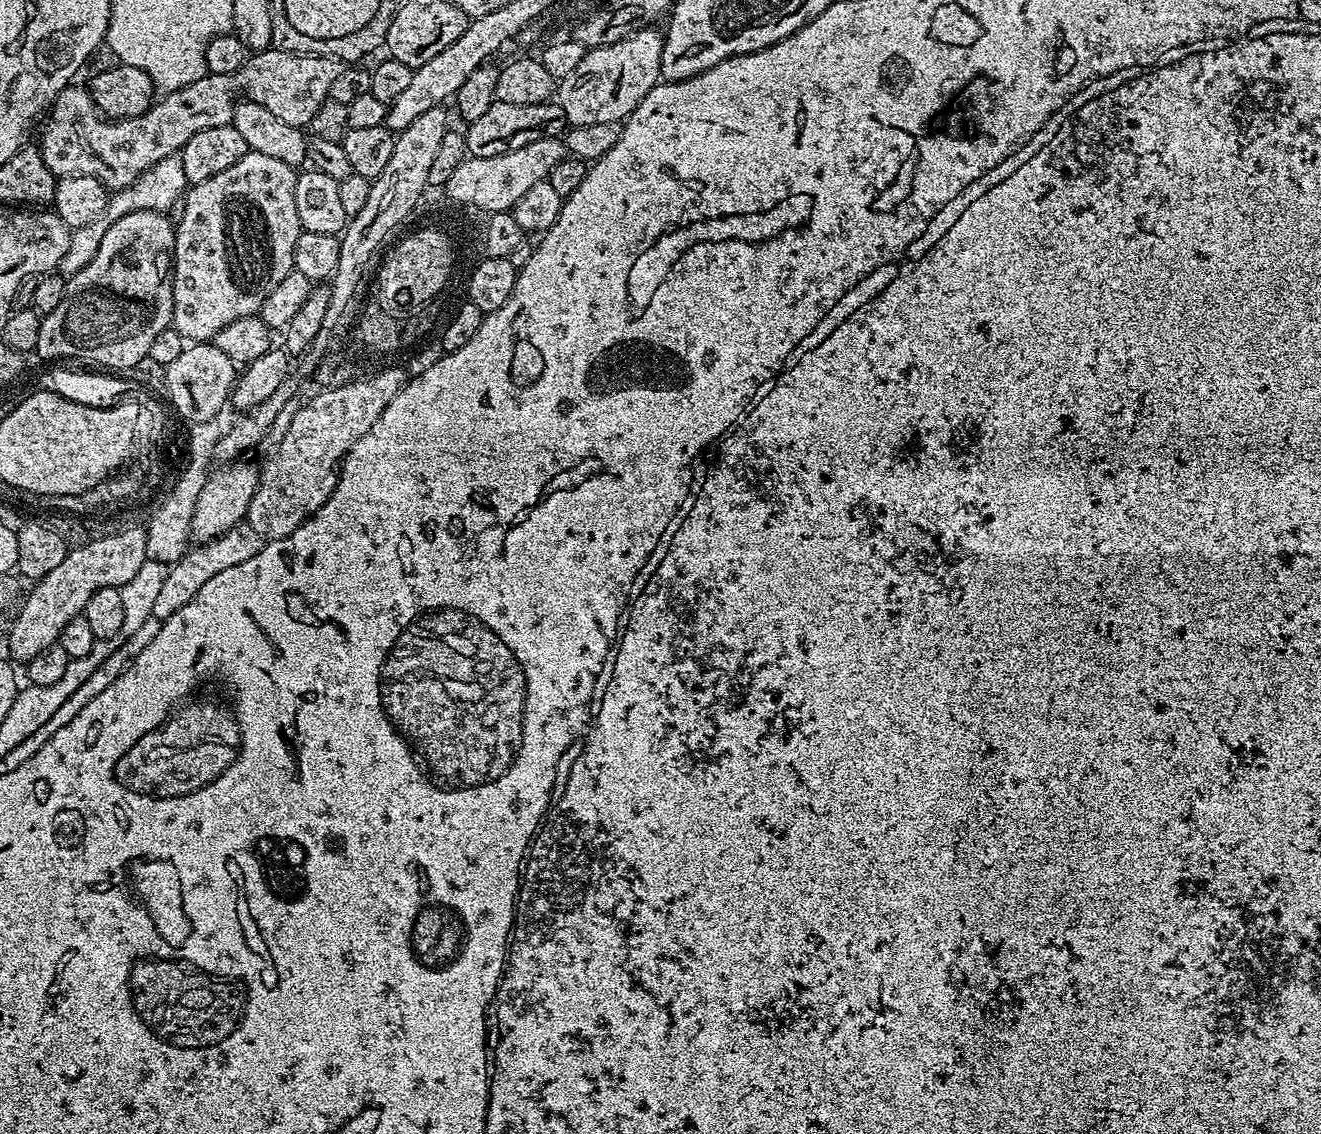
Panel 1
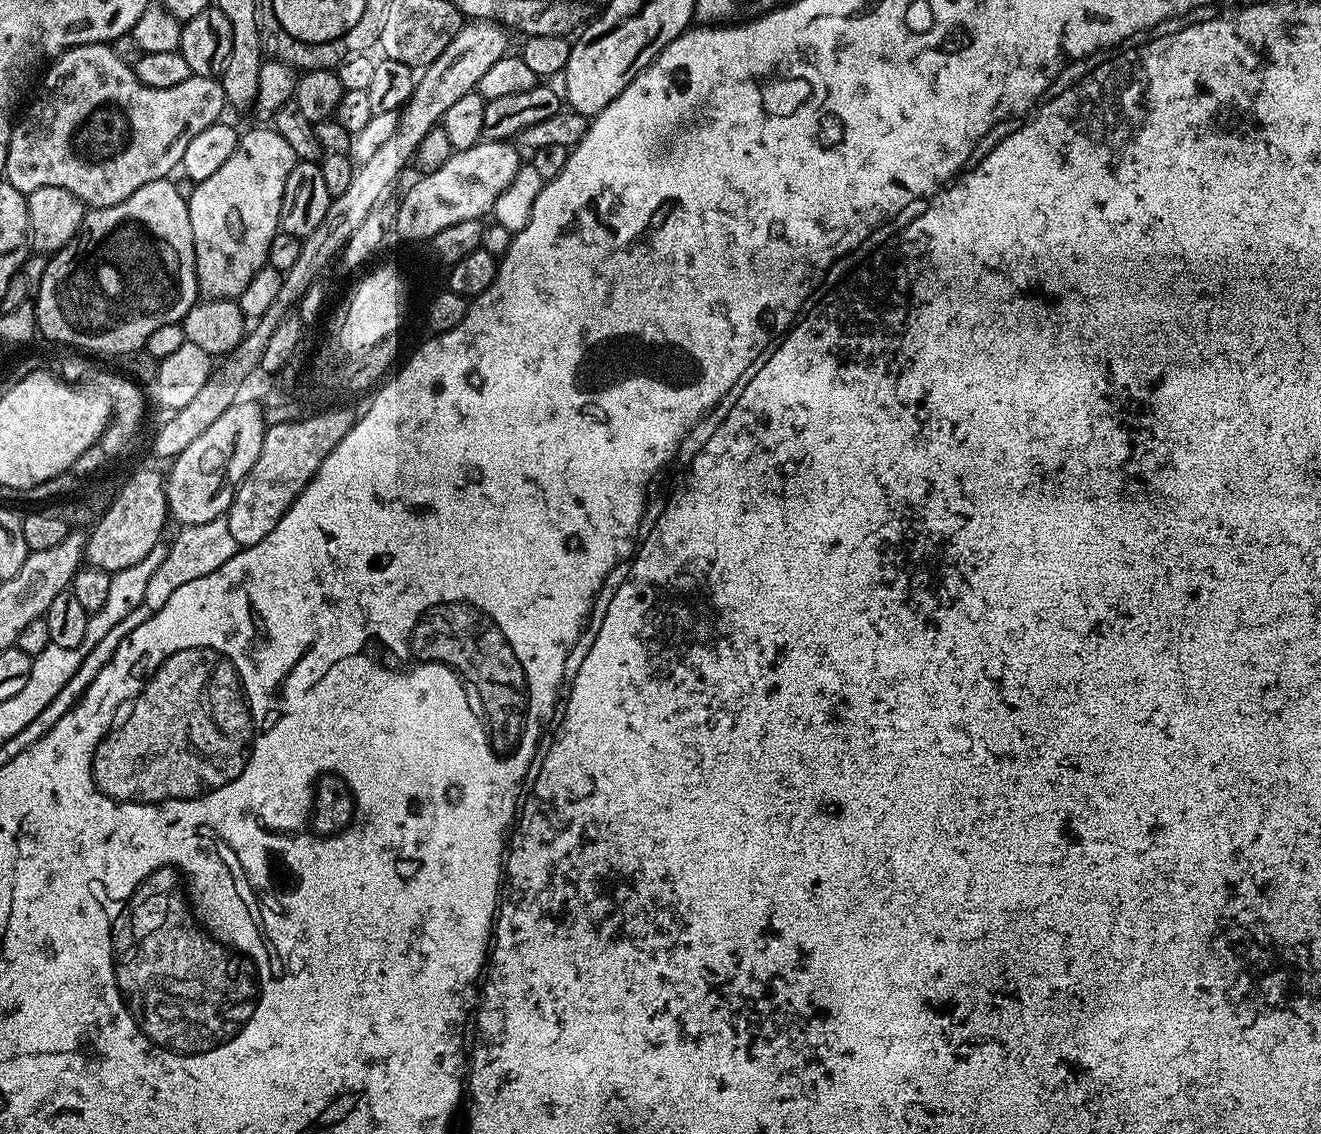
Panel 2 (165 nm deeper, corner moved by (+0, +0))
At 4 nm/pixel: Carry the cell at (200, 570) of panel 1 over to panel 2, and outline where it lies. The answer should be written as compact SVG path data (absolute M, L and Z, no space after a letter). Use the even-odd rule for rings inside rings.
M227 519L211 520L201 524L189 524L179 529L173 540L168 544L168 553L162 566L158 566L158 571L150 576L150 583L146 586L143 607L149 613L162 610L166 602L174 595L174 590L186 586L186 582L194 582L194 578L202 578L205 574L214 574L234 554L238 551L238 546L234 542L234 534L230 534L230 526Z

